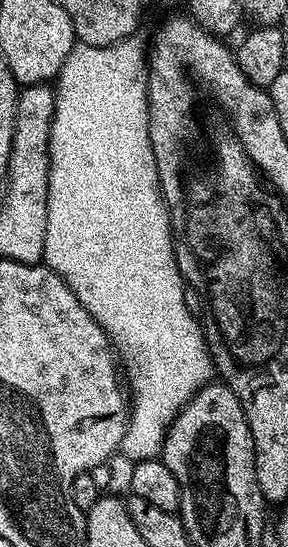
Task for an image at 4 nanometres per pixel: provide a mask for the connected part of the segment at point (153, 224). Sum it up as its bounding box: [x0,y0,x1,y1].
[43,41,214,461]

